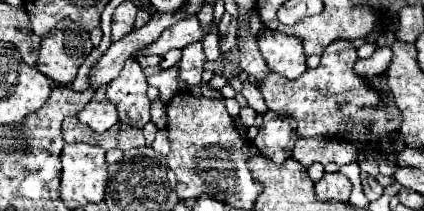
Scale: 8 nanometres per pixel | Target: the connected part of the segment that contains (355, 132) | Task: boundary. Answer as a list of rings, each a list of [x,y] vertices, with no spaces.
[[[336,40],[324,50],[320,66],[316,70],[306,70],[296,80],[268,72],[262,82],[262,96],[268,110],[292,116],[298,122],[296,134],[300,138],[324,136],[356,142],[374,150],[386,136],[400,132],[402,114],[394,102],[386,102],[376,88],[354,74],[356,60],[354,44],[348,40]]]

